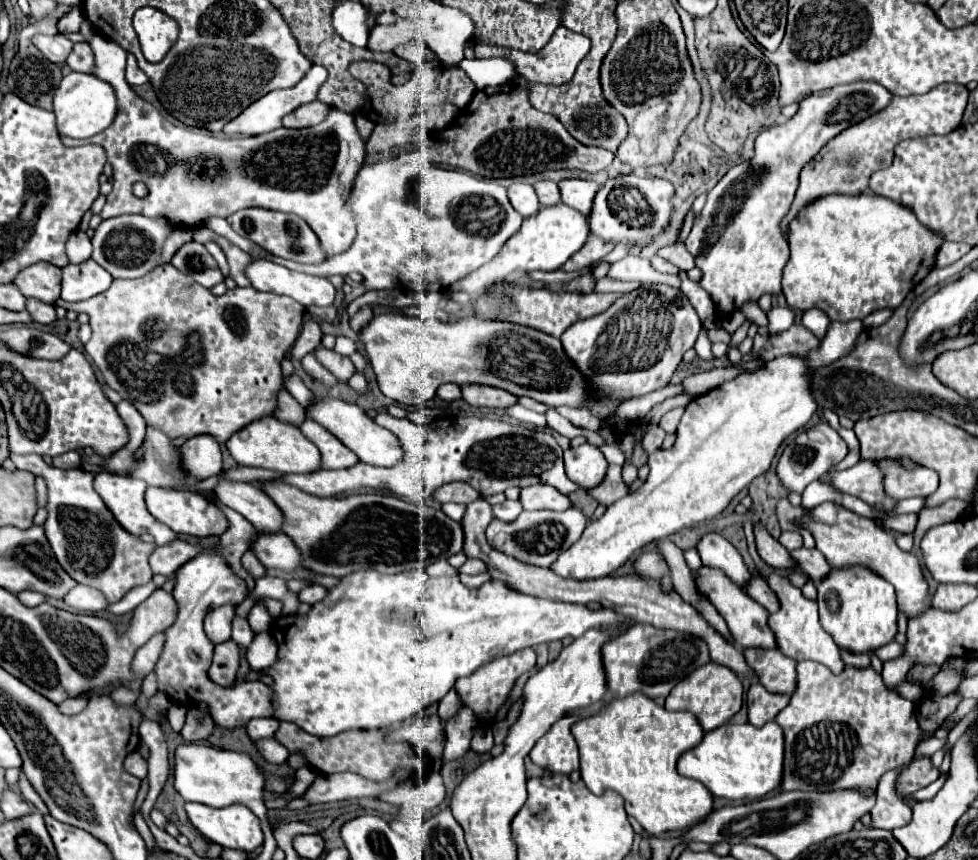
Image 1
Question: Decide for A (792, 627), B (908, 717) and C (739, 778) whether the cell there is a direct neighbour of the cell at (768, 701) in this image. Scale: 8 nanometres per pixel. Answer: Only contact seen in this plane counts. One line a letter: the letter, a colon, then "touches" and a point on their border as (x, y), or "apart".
A: apart
B: touches (783, 708)
C: touches (760, 726)

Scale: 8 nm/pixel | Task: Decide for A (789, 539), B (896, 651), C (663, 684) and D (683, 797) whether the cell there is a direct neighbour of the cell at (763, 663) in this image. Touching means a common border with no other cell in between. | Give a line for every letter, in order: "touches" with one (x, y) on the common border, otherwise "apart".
A: apart
B: apart
C: apart
D: apart

